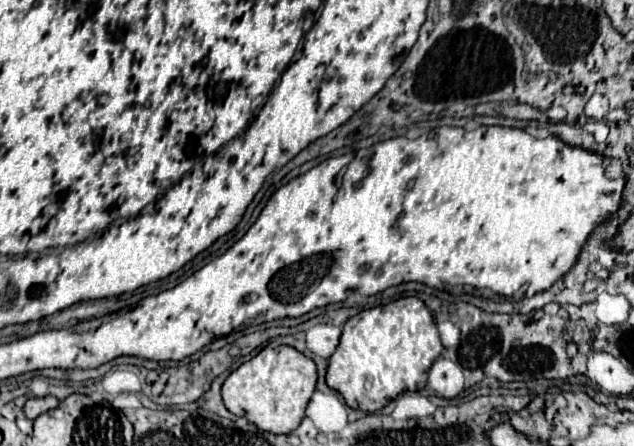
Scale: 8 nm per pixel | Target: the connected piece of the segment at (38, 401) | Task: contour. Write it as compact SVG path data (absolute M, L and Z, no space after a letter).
M44 396L44 398L30 398L26 404L24 404L24 416L28 420L34 420L38 418L40 414L48 412L48 410L54 410L58 406L58 400L54 396Z

